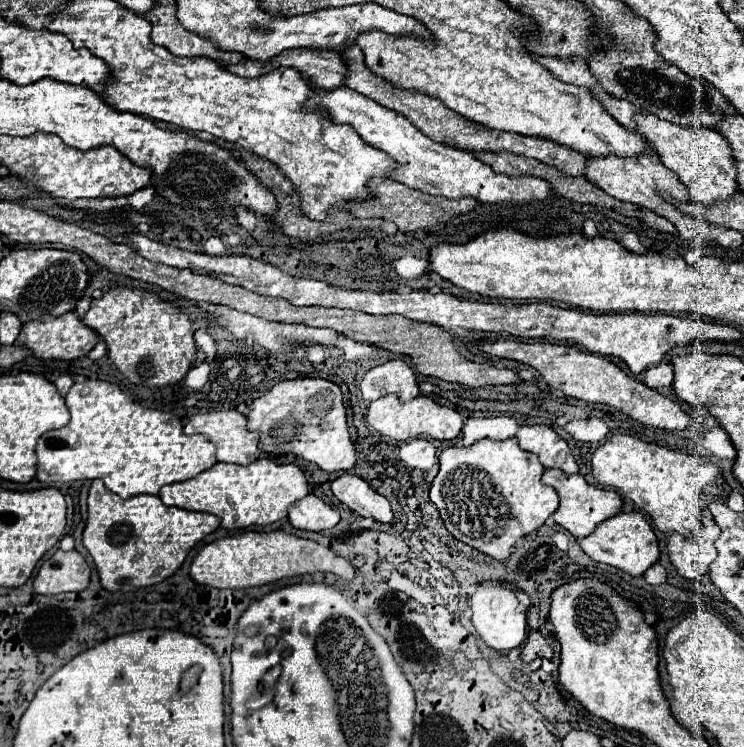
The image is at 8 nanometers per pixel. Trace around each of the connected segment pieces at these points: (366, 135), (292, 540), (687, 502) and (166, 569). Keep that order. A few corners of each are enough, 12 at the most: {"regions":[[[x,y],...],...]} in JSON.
{"regions":[[[313,91],[307,111],[347,123],[397,167],[391,179],[441,197],[529,203],[539,177],[509,177],[437,143],[351,91]],[[241,531],[191,563],[199,585],[245,589],[305,573],[355,577],[329,547]],[[613,435],[591,457],[663,533],[701,525],[699,495],[719,467]],[[93,481],[83,543],[107,591],[165,581],[221,523]]]}

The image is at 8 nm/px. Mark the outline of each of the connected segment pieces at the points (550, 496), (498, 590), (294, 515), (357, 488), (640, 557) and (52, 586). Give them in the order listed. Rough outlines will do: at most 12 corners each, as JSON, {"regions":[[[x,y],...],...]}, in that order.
{"regions":[[[519,441],[447,447],[447,531],[505,561],[559,507]],[[481,583],[471,595],[477,633],[499,653],[525,639],[515,589]],[[315,495],[289,507],[295,529],[325,531],[339,513]],[[343,473],[333,495],[361,517],[393,519],[391,505],[361,477]],[[639,511],[599,523],[581,541],[593,561],[643,575],[659,559]],[[57,551],[35,581],[35,593],[83,591],[91,569],[81,553]]]}

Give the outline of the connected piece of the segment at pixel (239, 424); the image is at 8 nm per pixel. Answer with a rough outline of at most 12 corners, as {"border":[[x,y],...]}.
{"border":[[237,409],[199,413],[187,435],[203,433],[221,463],[249,465],[259,433]]}

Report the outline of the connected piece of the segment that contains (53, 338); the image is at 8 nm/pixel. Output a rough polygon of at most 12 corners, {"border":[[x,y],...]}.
{"border":[[75,313],[23,323],[17,345],[79,359],[99,341]]}

